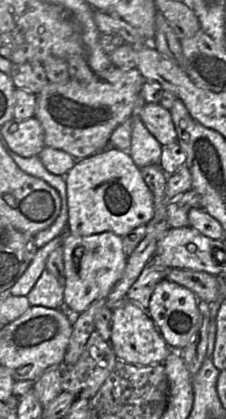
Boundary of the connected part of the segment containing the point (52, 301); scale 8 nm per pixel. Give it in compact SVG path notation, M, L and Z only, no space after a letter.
M45 268L27 294L27 299L30 306L62 308L62 311L66 312L67 309L63 304L63 290L63 283Z

